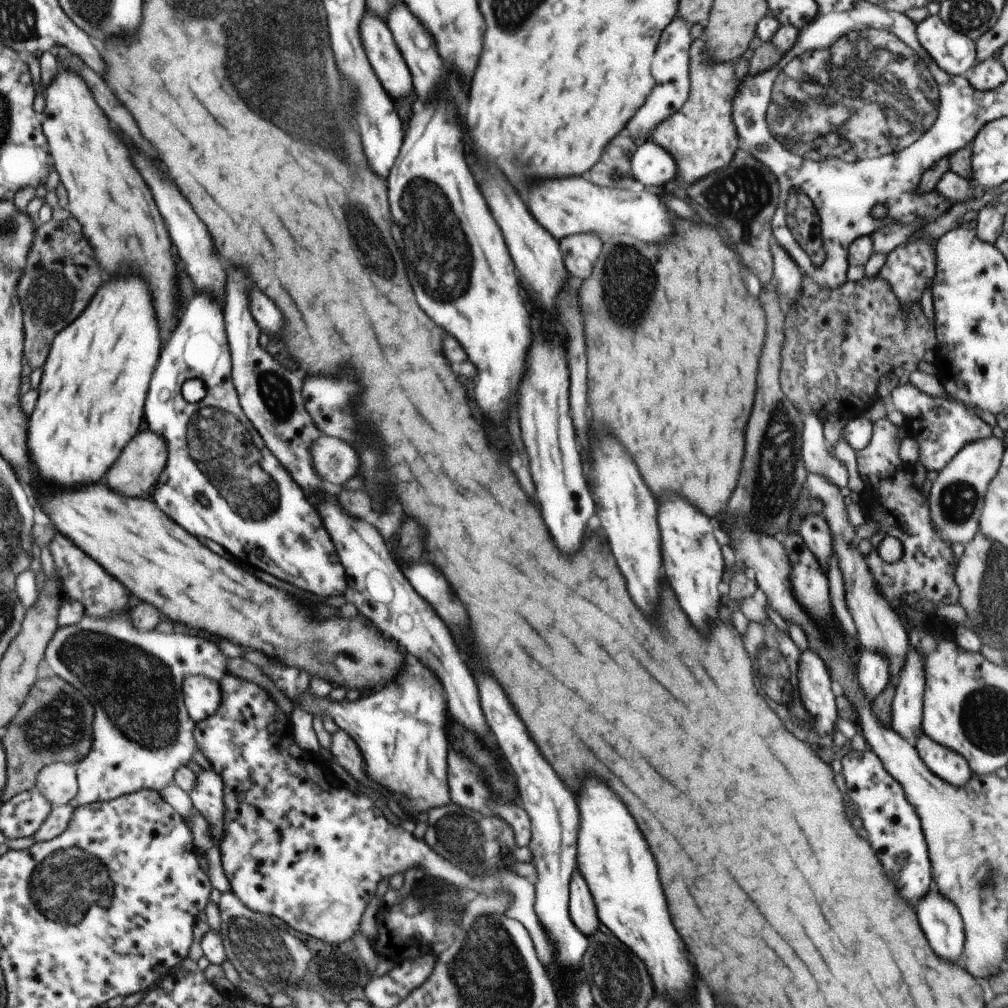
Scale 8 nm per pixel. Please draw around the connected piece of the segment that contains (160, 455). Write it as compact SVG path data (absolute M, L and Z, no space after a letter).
M144 430L128 448L124 448L124 456L116 460L116 468L108 472L106 480L116 488L116 492L124 492L124 496L142 498L156 484L160 472L166 466L166 444L160 436Z

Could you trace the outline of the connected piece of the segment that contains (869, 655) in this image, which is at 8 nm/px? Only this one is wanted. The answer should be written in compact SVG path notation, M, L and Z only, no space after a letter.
M860 648L860 660L855 670L860 688L869 701L873 701L891 680L885 657L866 648Z

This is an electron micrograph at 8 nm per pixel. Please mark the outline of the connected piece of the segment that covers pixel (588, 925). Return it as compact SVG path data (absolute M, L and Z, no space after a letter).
M578 872L572 874L572 882L570 882L569 915L574 926L587 938L594 937L598 932L600 920L596 916L596 904L592 900L592 894L584 878Z

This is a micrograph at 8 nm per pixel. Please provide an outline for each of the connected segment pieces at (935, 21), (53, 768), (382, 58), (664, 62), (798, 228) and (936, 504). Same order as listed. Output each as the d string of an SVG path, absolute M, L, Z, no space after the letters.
M929 14L917 24L916 32L920 44L936 64L951 75L965 75L977 64L975 42L950 28L940 15Z
M64 761L49 764L40 770L35 787L53 807L68 804L79 789L76 764Z
M366 9L359 22L359 33L368 60L388 96L392 100L408 98L414 92L412 78L384 20Z
M676 18L662 32L658 50L654 54L654 62L652 62L652 76L656 80L656 86L654 86L650 98L644 102L644 106L632 116L632 120L626 126L638 146L651 136L651 132L660 122L680 110L687 101L690 90L689 56L691 46L694 44L690 35L690 27L683 18Z
M798 188L786 194L786 222L792 236L810 257L816 267L825 261L825 248L821 235L821 218L815 204Z
M991 434L988 438L968 443L940 470L928 493L929 511L937 535L947 543L964 545L979 531L984 497L990 481L999 471L1005 448L1002 439Z

